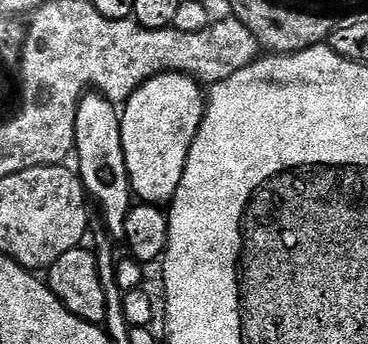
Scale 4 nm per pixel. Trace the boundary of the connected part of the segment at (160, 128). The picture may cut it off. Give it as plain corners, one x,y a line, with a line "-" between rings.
156,75
123,104
120,120
123,155
132,182
133,196
140,203
168,205
178,193
188,154
204,120
206,95
189,75

